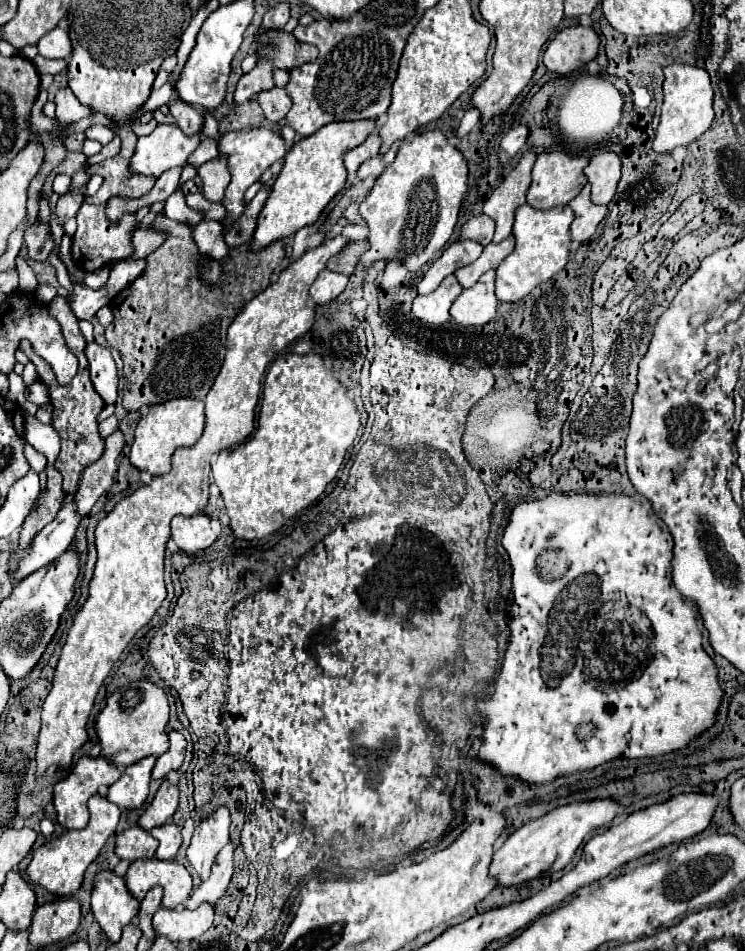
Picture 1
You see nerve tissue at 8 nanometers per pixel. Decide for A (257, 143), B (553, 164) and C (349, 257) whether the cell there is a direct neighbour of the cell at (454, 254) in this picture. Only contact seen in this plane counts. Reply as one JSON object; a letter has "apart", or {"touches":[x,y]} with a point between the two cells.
{"A":"apart","B":"apart","C":"apart"}

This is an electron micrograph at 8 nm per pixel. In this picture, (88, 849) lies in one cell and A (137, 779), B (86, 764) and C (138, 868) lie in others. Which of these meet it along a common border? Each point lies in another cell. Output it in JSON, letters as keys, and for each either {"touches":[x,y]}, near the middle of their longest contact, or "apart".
{"A":{"touches":[113,803]},"B":{"touches":[88,813]},"C":"apart"}

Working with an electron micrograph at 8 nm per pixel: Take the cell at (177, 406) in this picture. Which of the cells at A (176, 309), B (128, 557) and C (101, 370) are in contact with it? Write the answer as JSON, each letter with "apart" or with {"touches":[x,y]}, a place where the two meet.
{"A":{"touches":[176,398]},"B":{"touches":[187,445]},"C":"apart"}

